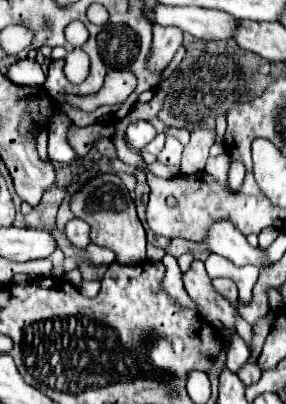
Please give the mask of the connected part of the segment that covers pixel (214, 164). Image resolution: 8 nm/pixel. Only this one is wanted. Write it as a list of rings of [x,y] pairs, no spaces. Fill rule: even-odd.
[[[220,154],[216,158],[208,158],[206,162],[206,172],[218,180],[218,184],[224,188],[224,190],[232,190],[230,184],[228,184],[228,166],[230,166],[230,158],[226,154]]]

